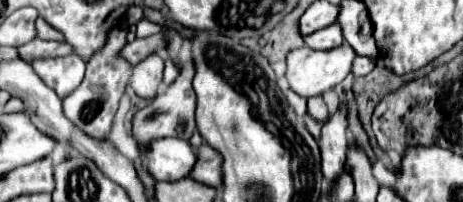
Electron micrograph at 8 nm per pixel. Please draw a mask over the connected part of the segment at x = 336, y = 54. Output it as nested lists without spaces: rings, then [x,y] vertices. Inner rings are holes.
[[[341,45],[337,49],[329,49],[329,51],[313,51],[309,47],[301,47],[301,49],[293,49],[287,53],[287,71],[285,71],[285,79],[289,83],[289,89],[295,91],[297,95],[309,99],[309,97],[317,97],[323,95],[325,91],[333,89],[337,83],[341,83],[349,71],[351,71],[351,61],[355,59],[355,51],[349,45]]]

